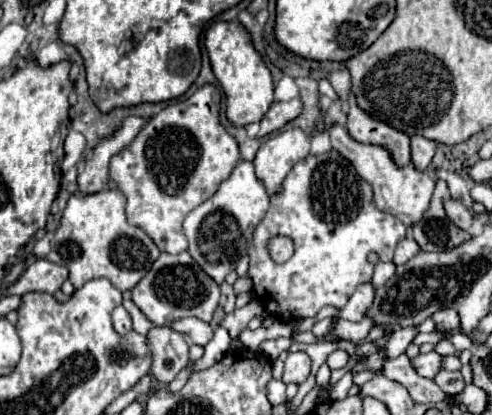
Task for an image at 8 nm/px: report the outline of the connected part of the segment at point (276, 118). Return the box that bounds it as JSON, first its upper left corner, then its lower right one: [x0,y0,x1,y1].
[260,97,302,137]

